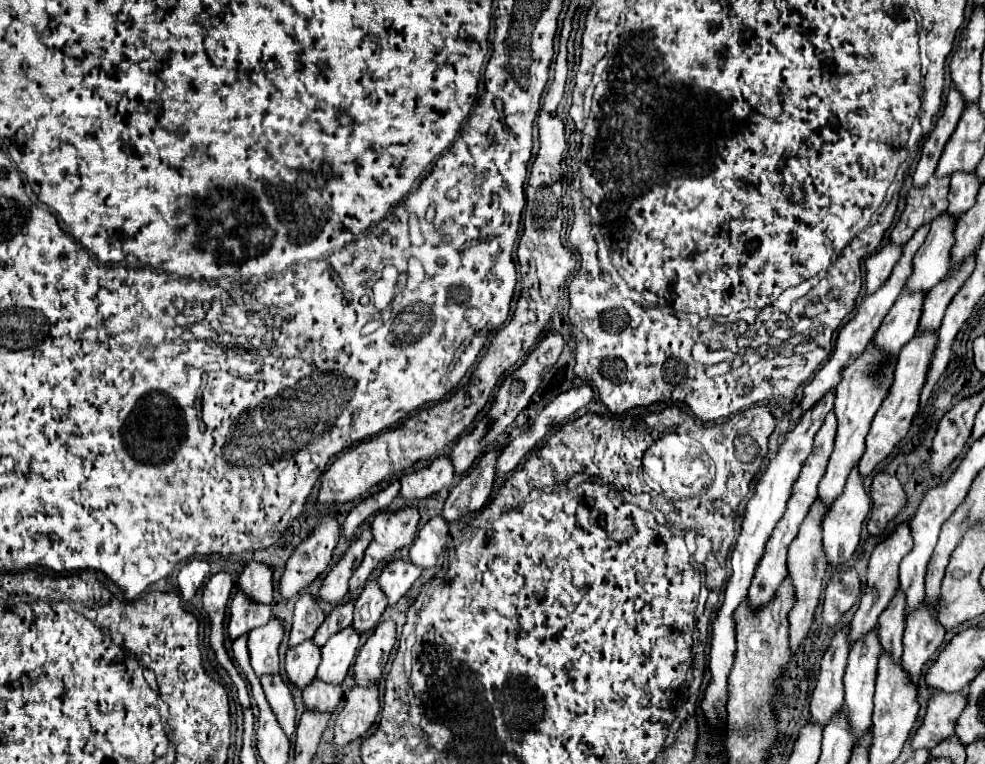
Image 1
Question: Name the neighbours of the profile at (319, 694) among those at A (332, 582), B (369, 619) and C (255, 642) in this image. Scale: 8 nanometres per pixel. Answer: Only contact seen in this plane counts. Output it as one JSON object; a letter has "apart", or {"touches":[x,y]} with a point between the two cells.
{"A":"apart","B":"apart","C":"apart"}

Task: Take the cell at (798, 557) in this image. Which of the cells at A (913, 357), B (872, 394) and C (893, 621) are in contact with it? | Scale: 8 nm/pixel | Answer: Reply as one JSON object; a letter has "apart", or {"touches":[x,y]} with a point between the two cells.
{"A":"apart","B":{"touches":[822,505]},"C":"apart"}

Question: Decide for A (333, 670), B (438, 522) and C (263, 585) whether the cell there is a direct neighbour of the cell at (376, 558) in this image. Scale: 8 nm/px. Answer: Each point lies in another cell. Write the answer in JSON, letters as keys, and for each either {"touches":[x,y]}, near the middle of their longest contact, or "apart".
{"A":"apart","B":{"touches":[416,534]},"C":"apart"}

